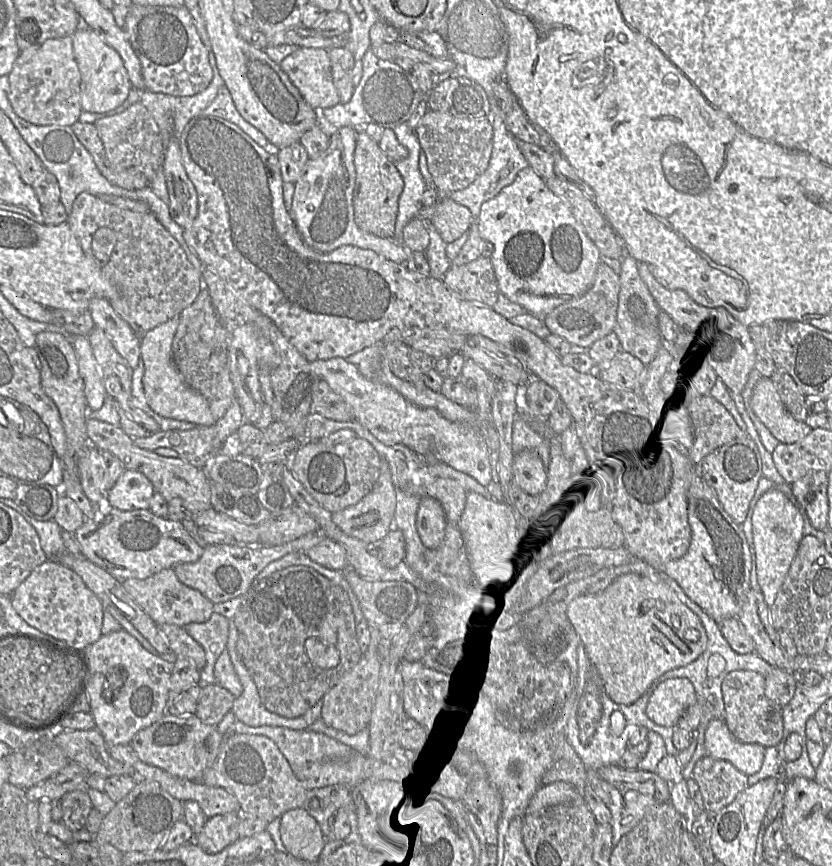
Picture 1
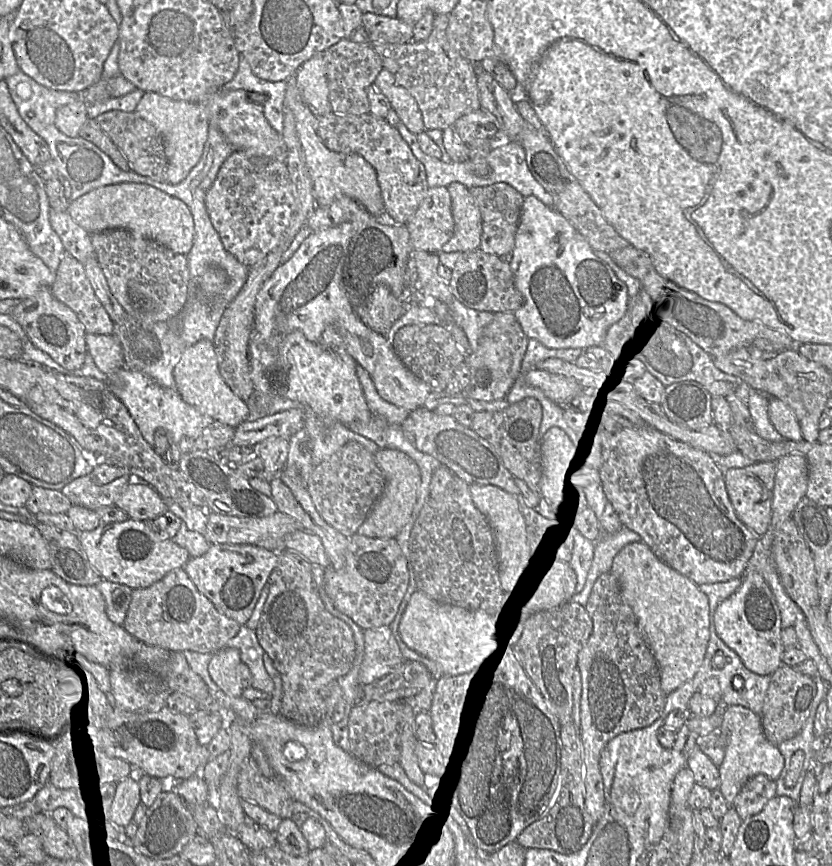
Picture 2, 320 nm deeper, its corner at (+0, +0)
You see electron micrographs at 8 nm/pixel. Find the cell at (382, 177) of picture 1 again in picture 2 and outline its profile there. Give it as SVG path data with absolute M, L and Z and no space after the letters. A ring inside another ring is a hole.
M331 112L328 115L318 117L318 135L329 150L345 154L358 154L375 169L385 211L393 224L406 225L411 220L430 188L427 183L424 165L415 157L396 127L391 126L386 119L376 117L370 113L340 115Z

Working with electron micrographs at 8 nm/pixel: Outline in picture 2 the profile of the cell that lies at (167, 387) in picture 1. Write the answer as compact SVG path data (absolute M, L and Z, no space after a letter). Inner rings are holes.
M202 339L188 347L182 354L173 372L175 389L184 402L195 407L201 413L231 427L247 421L249 408L247 403L233 393L222 378L213 343Z

